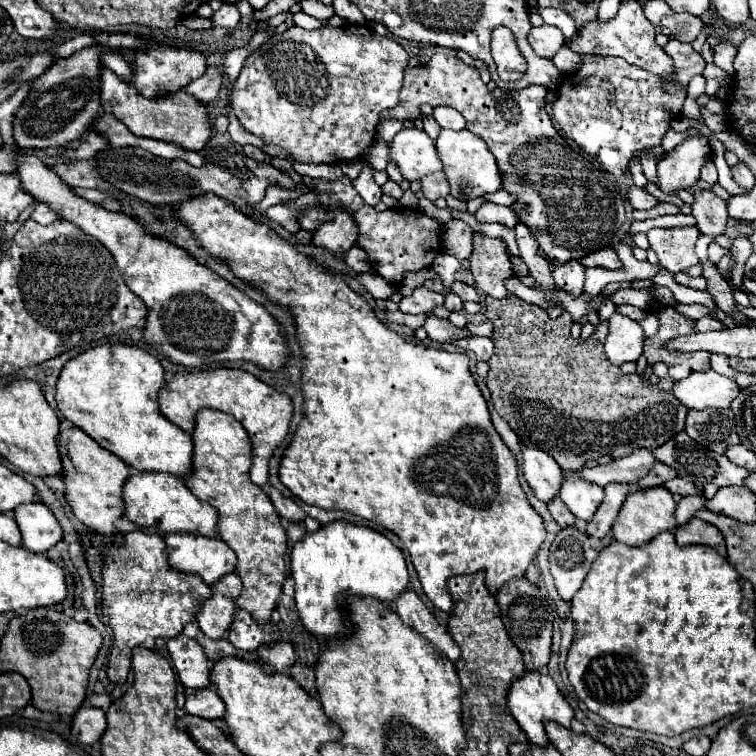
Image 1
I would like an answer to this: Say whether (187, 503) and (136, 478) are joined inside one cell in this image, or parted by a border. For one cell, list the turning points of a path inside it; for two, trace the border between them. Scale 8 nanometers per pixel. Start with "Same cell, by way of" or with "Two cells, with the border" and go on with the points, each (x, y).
Same cell, by way of (171, 508)

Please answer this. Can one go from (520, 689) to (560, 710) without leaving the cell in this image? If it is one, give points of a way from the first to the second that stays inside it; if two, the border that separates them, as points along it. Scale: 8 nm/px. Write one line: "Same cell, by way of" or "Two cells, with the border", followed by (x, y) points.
Same cell, by way of (531, 700), (559, 699)

